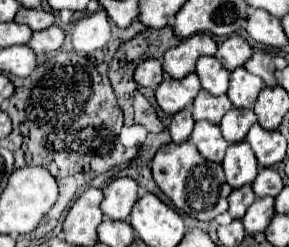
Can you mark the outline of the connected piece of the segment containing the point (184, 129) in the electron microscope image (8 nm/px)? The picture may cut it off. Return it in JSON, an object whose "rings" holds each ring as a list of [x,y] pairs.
{"rings":[[[180,110],[178,114],[174,114],[172,122],[168,126],[168,130],[172,134],[172,142],[176,142],[176,144],[186,142],[192,134],[192,128],[194,128],[194,118],[192,118],[190,110]]]}

